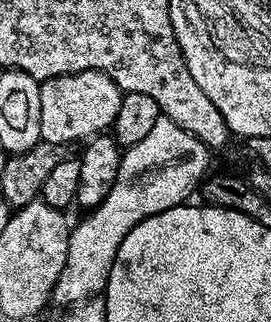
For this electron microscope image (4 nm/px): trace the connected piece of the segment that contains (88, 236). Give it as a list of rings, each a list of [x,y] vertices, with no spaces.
[[[163,117],[154,121],[154,129],[150,129],[138,145],[127,148],[121,154],[118,177],[114,181],[114,189],[106,195],[106,201],[91,208],[85,214],[88,216],[77,227],[75,224],[71,228],[66,265],[52,291],[51,302],[75,305],[99,296],[108,286],[110,269],[126,233],[130,233],[130,229],[146,217],[181,206],[187,200],[184,198],[196,186],[197,190],[209,174],[208,155],[209,147],[198,137],[186,133],[186,129],[174,125],[174,121]]]

